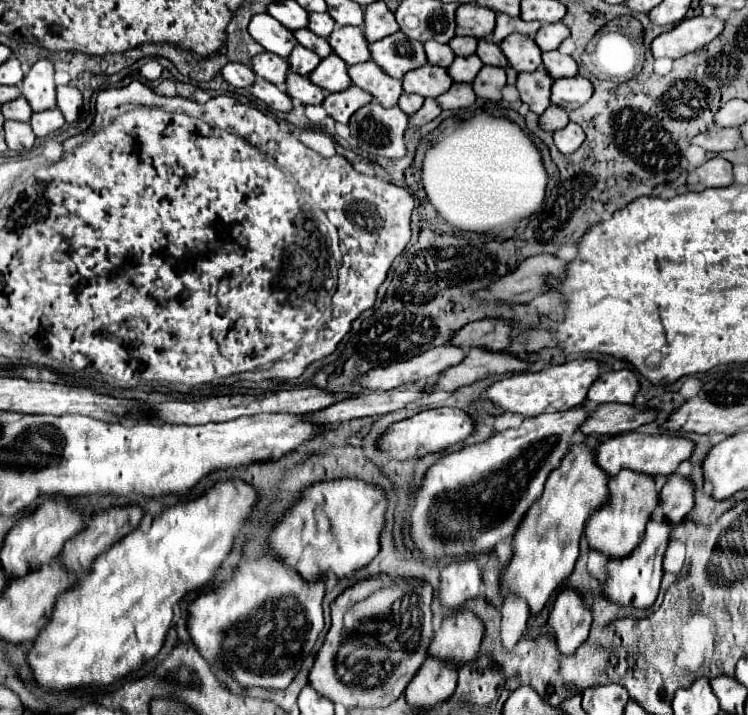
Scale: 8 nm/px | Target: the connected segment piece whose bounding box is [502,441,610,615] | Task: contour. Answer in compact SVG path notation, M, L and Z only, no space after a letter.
M586 441L570 447L560 467L550 473L542 497L526 511L514 539L514 557L502 573L504 593L518 593L528 599L532 615L540 613L550 595L562 585L578 559L578 543L592 513L610 501L610 477L594 465L594 447Z

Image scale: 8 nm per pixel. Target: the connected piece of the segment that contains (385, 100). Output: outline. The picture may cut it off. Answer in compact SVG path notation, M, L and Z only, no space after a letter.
M374 61L368 63L358 63L348 69L354 85L360 89L372 93L372 97L382 105L382 107L394 107L398 103L398 97L402 95L402 81L392 79L388 73L382 73Z

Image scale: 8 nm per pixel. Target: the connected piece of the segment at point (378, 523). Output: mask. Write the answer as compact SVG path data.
M346 479L346 481L326 481L312 485L302 493L302 499L280 519L274 533L270 535L272 553L282 557L308 581L314 581L320 575L326 575L328 571L334 571L340 579L350 577L356 569L366 567L378 555L380 533L386 525L386 509L388 501L384 489L374 483Z

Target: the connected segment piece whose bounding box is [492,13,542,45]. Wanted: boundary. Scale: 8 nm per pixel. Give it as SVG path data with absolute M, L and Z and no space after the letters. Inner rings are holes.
M500 13L496 17L496 29L494 29L494 35L492 35L492 41L496 45L500 45L502 39L506 39L510 33L524 33L524 35L530 35L534 37L540 29L540 21L522 21L520 17L514 19L514 17L506 17L506 13Z

